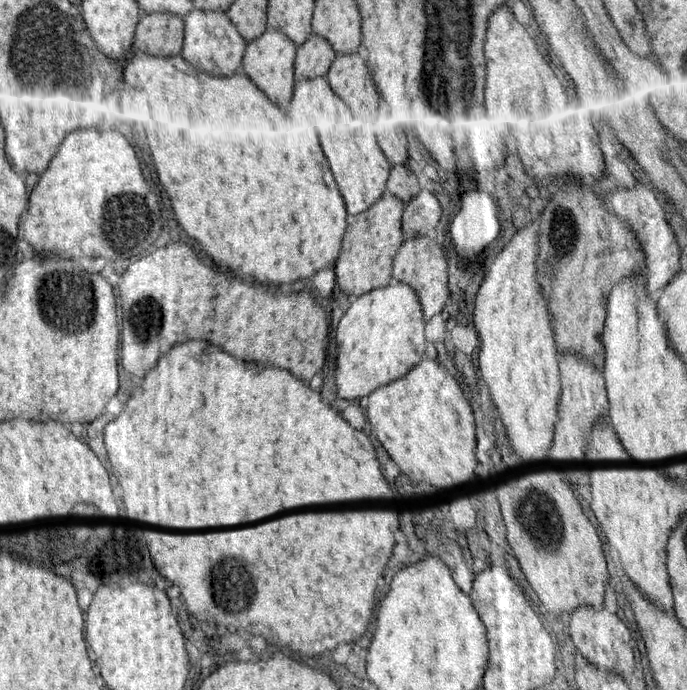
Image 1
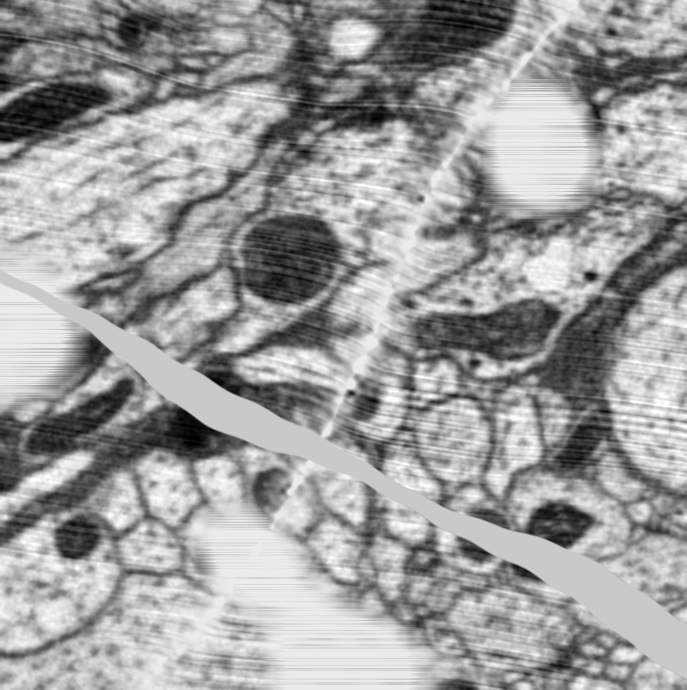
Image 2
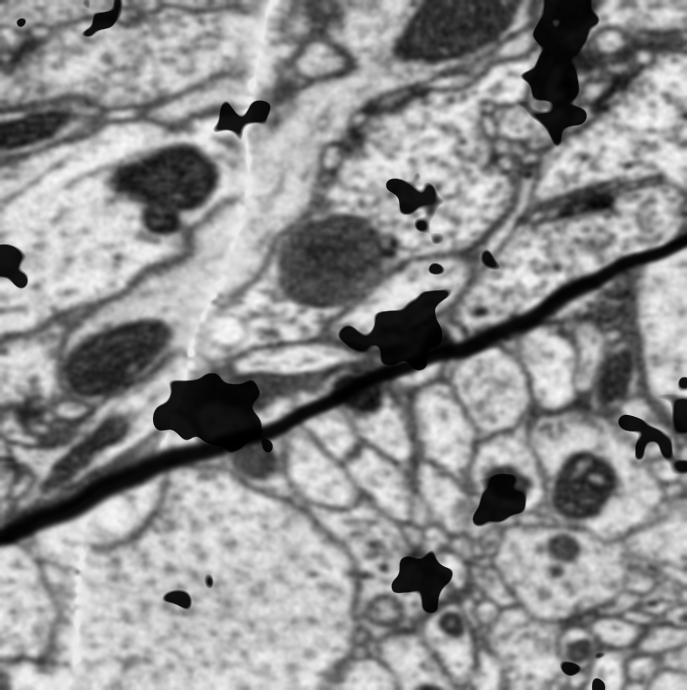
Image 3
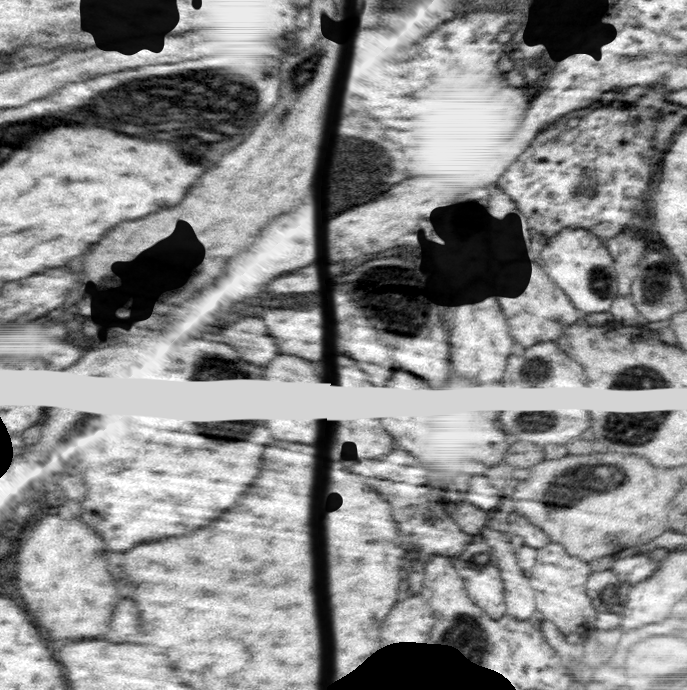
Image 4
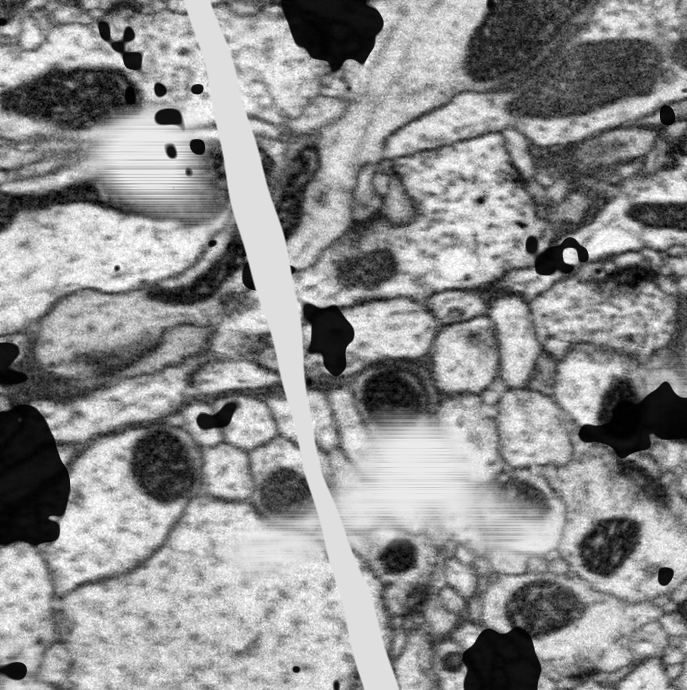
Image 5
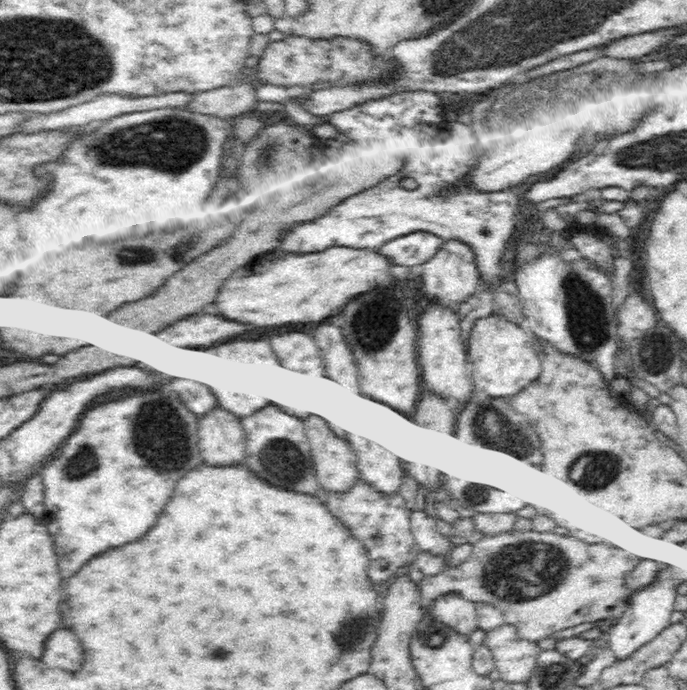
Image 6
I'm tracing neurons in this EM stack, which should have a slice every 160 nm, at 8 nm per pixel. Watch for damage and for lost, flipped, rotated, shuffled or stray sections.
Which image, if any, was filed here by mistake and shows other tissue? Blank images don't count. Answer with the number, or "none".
1

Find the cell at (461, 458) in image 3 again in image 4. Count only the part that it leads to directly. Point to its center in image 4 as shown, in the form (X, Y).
(480, 337)

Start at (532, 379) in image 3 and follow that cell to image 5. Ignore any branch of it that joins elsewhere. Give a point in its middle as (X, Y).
(603, 393)

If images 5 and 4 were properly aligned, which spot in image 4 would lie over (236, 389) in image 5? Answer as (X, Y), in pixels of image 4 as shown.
(283, 289)

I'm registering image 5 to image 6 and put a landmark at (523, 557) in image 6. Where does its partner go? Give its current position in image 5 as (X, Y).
(539, 590)

